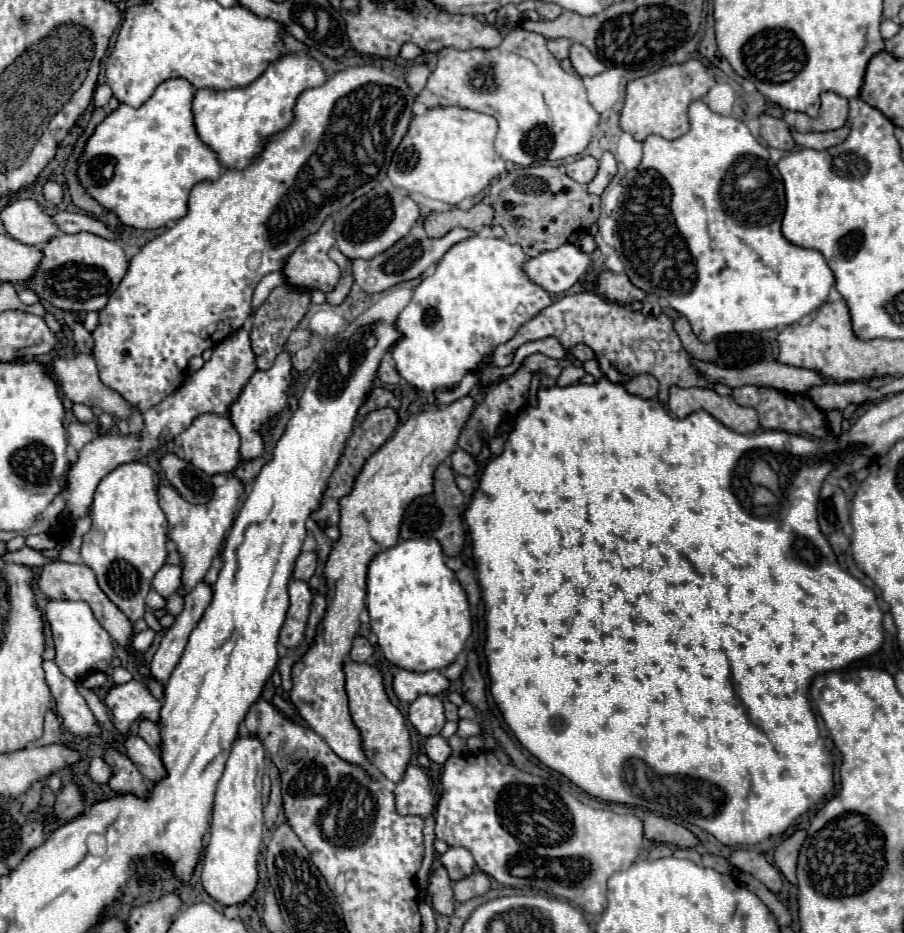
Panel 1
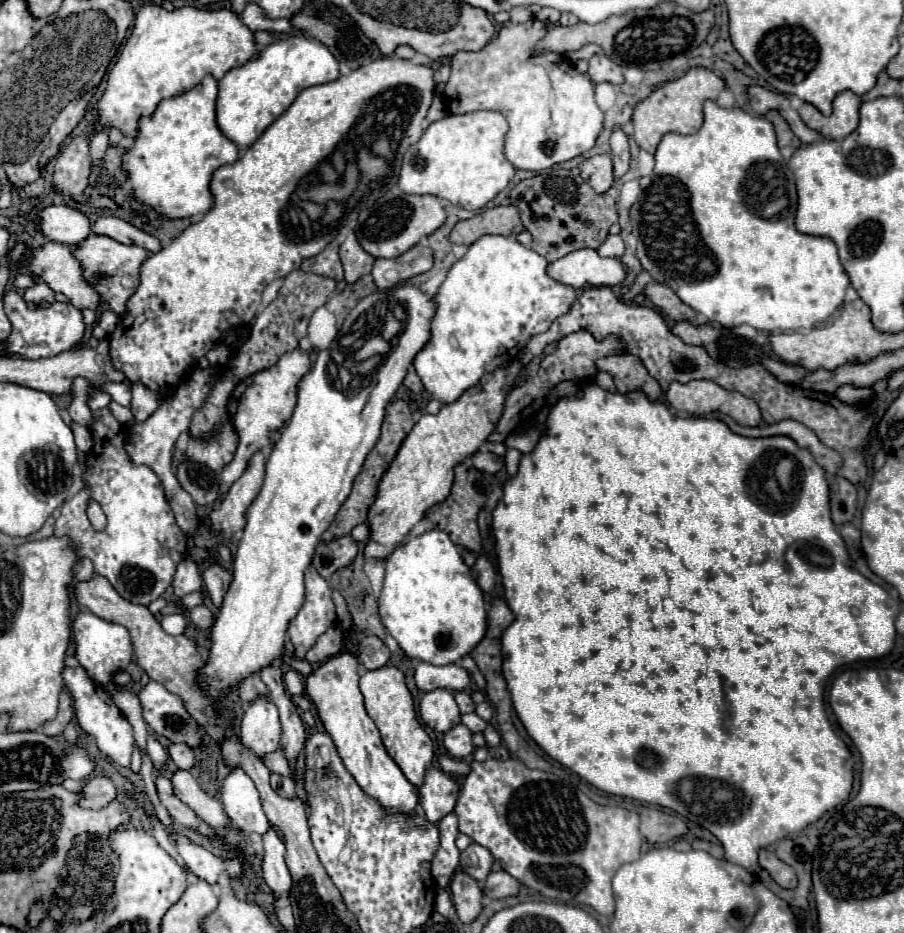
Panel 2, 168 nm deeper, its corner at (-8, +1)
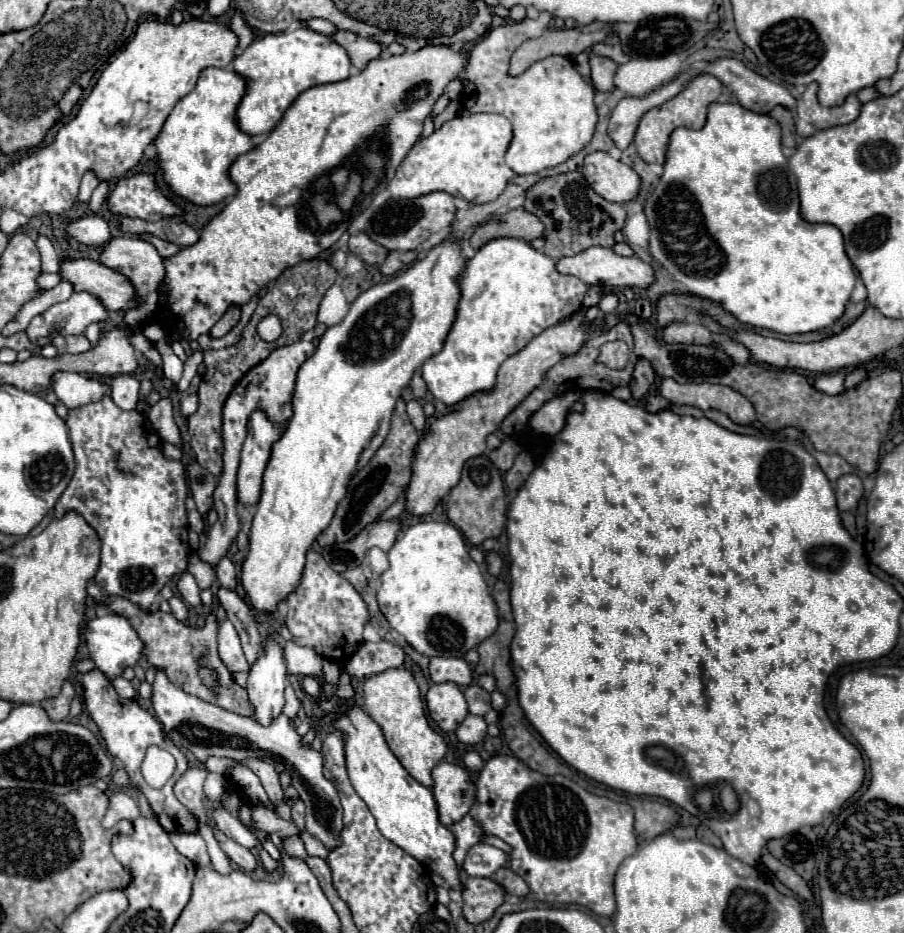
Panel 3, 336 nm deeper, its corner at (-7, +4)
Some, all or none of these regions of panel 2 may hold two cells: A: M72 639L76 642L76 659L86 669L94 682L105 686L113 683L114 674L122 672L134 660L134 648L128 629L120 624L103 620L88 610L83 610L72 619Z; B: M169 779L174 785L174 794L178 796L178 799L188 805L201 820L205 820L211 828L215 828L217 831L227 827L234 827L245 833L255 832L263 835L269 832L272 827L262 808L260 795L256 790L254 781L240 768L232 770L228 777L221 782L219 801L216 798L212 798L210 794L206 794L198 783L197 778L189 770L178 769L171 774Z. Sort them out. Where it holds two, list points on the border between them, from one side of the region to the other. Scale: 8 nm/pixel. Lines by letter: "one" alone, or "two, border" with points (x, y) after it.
A: one
B: two, border (219, 801), (225, 814), (233, 826)

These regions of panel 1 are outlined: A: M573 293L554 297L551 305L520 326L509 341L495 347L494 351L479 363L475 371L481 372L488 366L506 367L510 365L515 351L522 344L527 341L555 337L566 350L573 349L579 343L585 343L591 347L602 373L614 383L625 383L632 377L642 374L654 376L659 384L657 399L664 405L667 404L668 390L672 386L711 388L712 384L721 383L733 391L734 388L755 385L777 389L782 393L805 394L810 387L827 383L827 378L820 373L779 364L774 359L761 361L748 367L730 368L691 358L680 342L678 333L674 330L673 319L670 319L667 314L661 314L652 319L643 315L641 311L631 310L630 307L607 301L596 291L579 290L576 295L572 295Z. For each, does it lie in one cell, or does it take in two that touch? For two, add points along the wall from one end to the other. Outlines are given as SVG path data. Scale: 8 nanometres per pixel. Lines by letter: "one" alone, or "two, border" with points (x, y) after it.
A: two, border (691, 358), (690, 364), (693, 369), (711, 384)

